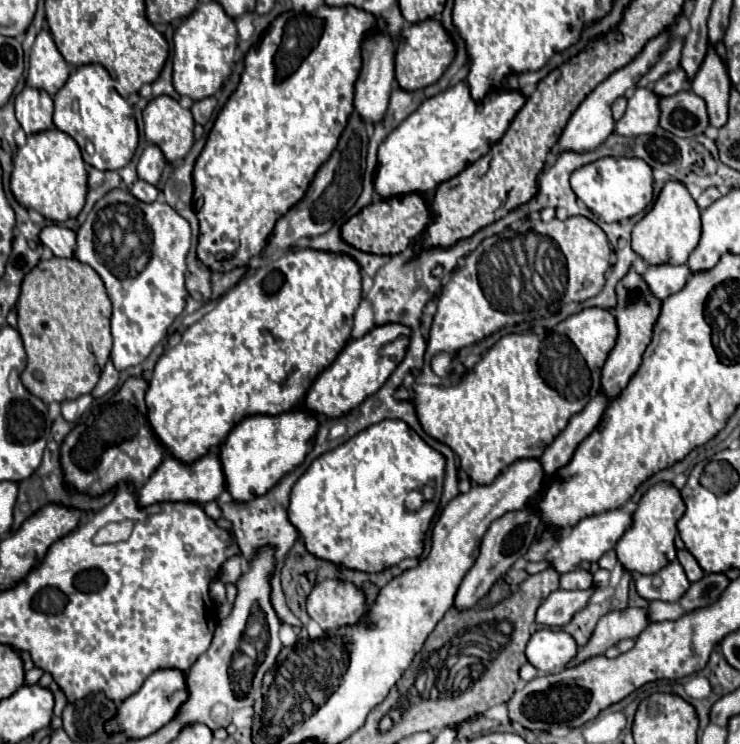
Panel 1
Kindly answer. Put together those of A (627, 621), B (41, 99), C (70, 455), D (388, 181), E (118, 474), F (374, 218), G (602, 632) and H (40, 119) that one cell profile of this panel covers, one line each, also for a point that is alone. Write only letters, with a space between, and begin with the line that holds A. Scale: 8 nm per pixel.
A G
B H
C E
D
F

